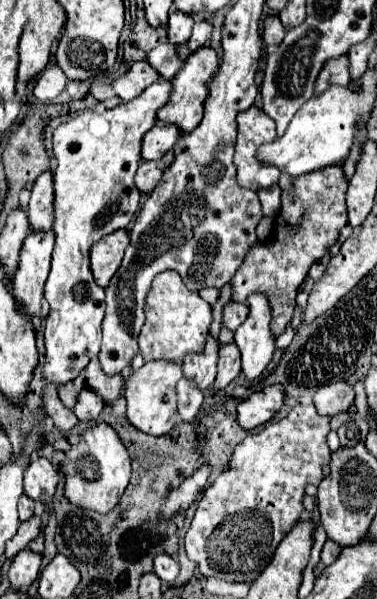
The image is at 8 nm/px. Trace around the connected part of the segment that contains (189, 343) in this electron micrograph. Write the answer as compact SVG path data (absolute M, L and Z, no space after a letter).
M162 271L152 281L152 287L146 295L144 303L146 321L142 325L142 333L138 337L140 353L146 361L152 359L168 359L182 363L186 353L200 353L206 343L208 327L212 321L210 305L200 299L198 293L190 291L176 271Z

